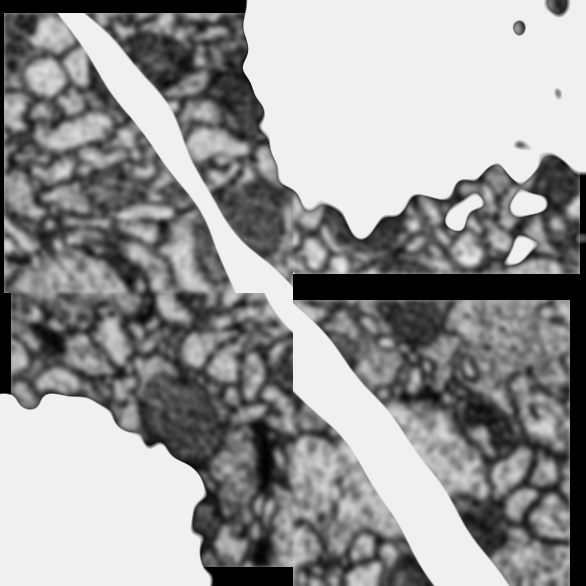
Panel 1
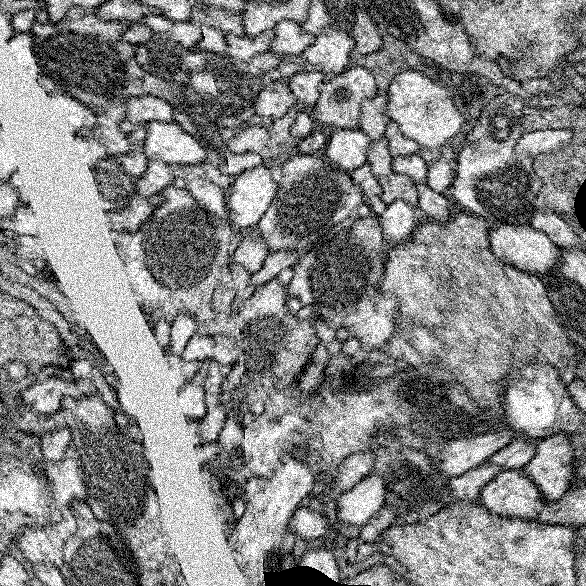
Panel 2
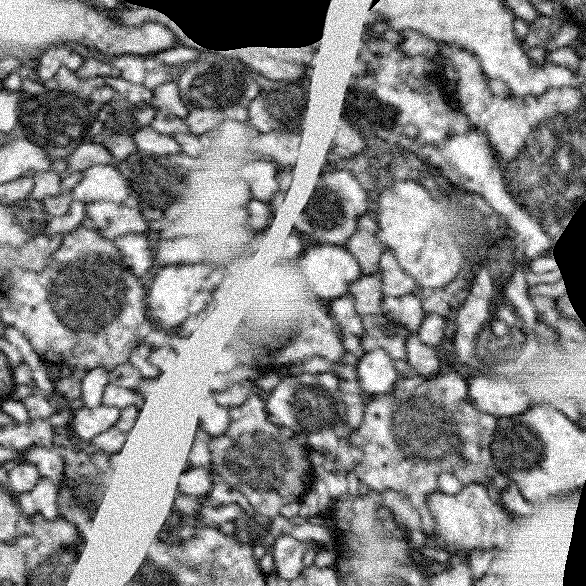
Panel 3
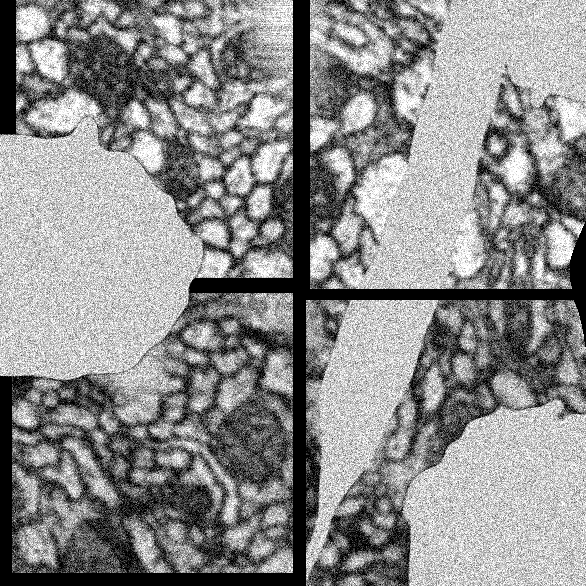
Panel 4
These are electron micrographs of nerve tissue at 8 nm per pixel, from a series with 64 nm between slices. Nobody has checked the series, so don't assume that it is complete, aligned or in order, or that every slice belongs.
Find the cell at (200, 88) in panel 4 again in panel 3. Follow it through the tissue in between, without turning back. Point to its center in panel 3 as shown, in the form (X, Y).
(166, 123)

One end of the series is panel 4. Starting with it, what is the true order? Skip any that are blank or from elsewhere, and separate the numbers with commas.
4, 3, 2, 1

